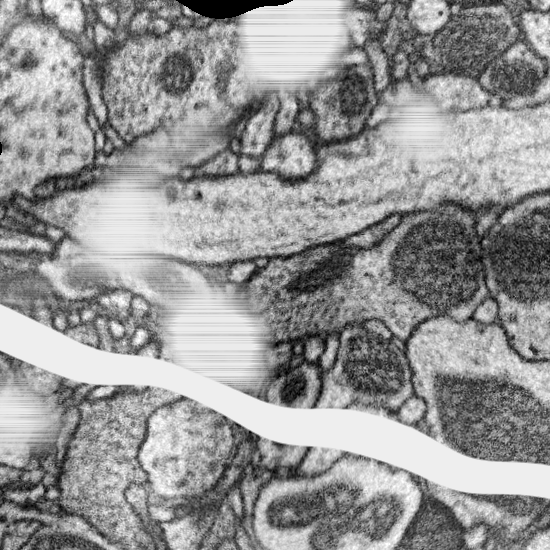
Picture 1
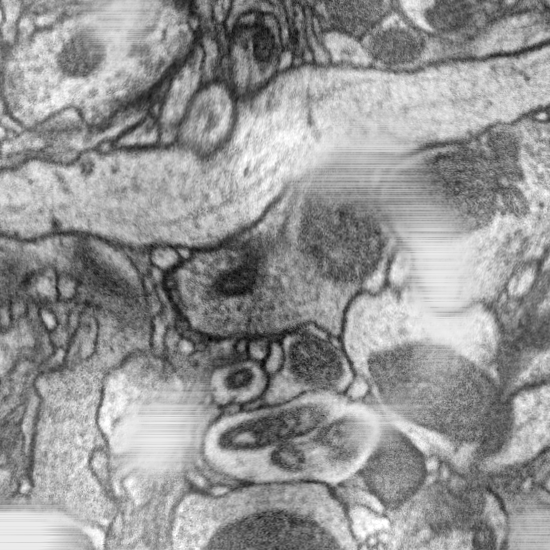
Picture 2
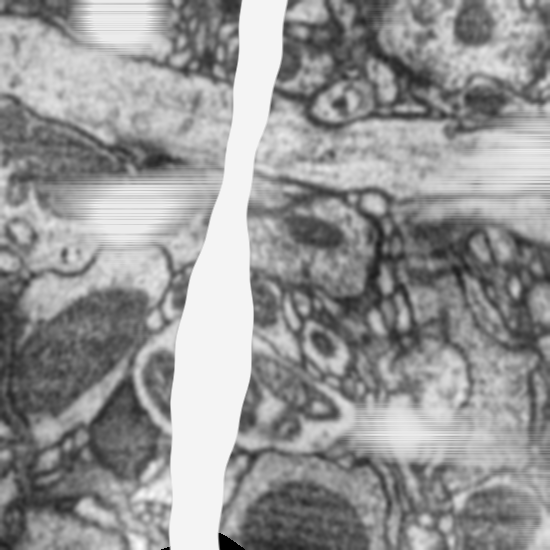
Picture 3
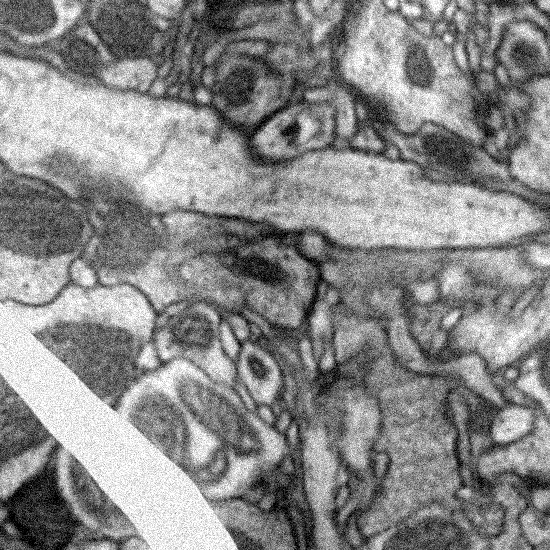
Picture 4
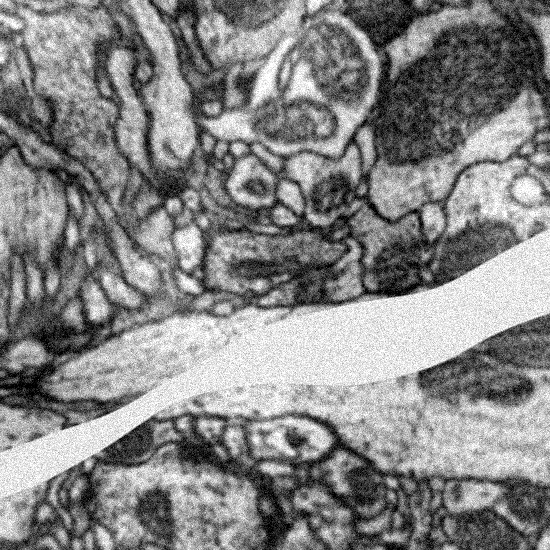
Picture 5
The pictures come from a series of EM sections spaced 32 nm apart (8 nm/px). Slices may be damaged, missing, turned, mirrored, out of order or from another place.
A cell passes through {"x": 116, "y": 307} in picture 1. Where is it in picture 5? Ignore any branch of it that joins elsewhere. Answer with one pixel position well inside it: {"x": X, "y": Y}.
{"x": 96, "y": 305}

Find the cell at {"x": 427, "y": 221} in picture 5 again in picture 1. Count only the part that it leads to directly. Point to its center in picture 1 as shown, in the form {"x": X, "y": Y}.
{"x": 488, "y": 311}

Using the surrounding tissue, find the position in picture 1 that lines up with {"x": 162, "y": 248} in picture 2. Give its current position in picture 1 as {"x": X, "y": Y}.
{"x": 240, "y": 262}

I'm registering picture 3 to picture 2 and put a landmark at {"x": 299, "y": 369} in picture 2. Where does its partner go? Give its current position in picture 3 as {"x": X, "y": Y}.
{"x": 271, "y": 318}

